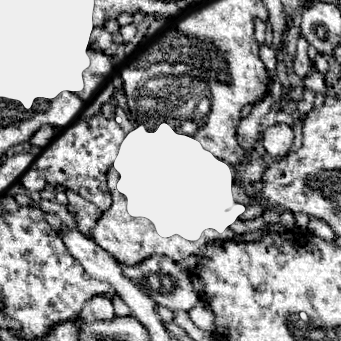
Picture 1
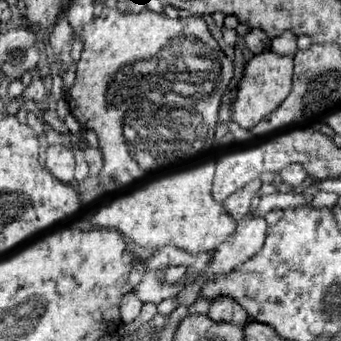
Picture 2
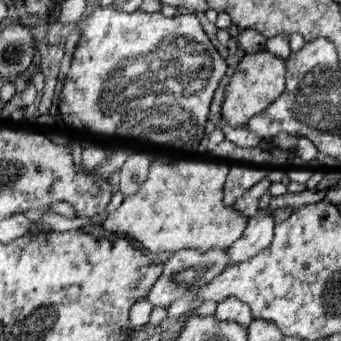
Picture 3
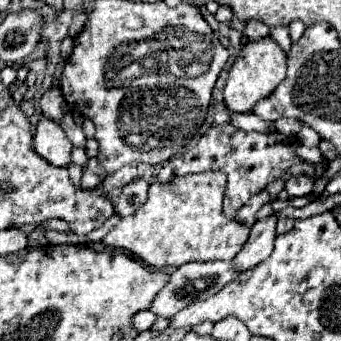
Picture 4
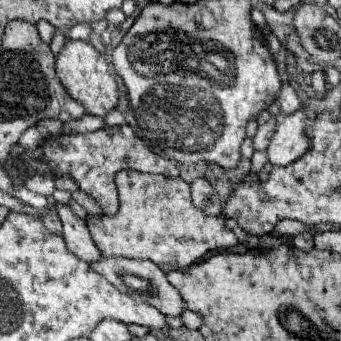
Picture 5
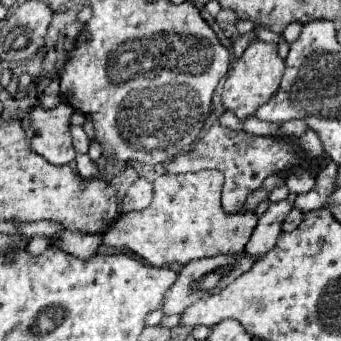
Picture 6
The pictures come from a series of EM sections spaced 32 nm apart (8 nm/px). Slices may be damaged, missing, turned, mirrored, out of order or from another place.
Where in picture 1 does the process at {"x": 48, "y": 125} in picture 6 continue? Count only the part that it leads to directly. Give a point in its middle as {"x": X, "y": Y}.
{"x": 277, "y": 138}

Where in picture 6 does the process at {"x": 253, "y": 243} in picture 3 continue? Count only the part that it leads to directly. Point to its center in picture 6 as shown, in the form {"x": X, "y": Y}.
{"x": 269, "y": 226}

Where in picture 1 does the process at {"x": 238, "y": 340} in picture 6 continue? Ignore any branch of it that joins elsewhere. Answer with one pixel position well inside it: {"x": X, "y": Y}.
{"x": 99, "y": 308}

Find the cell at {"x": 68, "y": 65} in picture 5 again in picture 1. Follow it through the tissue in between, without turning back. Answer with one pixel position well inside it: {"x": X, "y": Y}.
{"x": 91, "y": 76}

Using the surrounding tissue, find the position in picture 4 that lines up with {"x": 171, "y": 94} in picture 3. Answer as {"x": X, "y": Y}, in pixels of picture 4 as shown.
{"x": 173, "y": 76}

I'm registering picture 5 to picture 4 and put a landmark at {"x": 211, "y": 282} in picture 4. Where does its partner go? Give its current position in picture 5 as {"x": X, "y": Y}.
{"x": 129, "y": 282}

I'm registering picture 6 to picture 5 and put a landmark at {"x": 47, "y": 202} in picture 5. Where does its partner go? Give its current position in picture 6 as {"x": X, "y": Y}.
{"x": 293, "y": 202}

